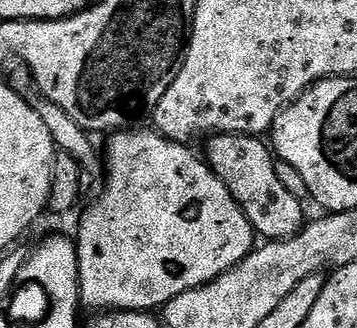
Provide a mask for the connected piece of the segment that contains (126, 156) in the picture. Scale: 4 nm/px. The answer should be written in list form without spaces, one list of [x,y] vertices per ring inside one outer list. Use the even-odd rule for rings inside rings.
[[[133,127],[128,131],[117,131],[112,134],[113,142],[109,145],[108,155],[104,158],[103,188],[96,194],[95,199],[89,205],[89,210],[81,217],[81,226],[77,229],[75,244],[77,247],[77,262],[79,263],[79,301],[89,311],[157,311],[165,306],[168,301],[183,295],[187,291],[197,289],[208,281],[214,281],[219,275],[223,275],[231,267],[235,267],[246,255],[252,253],[255,248],[255,234],[247,215],[235,203],[231,191],[223,187],[223,183],[208,164],[200,156],[192,153],[188,144],[180,141],[168,141],[160,133],[152,128]]]

